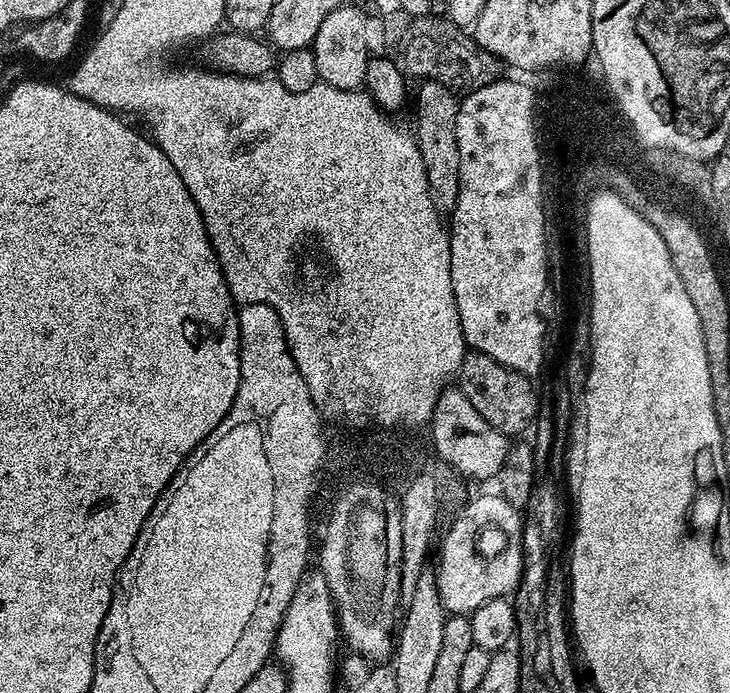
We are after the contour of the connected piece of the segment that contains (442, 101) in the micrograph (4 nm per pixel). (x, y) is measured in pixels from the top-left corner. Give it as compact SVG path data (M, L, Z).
M424 80L421 88L414 92L414 104L416 100L416 128L414 135L416 145L420 148L422 162L426 166L426 182L430 194L436 199L436 207L441 213L450 214L458 202L458 182L460 181L460 167L458 166L458 134L456 123L458 122L458 110L460 100L452 89L442 86L437 80Z

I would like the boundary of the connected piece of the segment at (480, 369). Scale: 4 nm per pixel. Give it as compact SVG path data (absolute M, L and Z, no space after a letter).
M475 350L465 351L464 360L460 363L458 387L462 394L470 398L474 410L478 410L478 414L482 414L482 418L486 418L494 430L509 438L516 438L519 432L526 431L536 416L536 388L532 384L535 383L529 377Z

